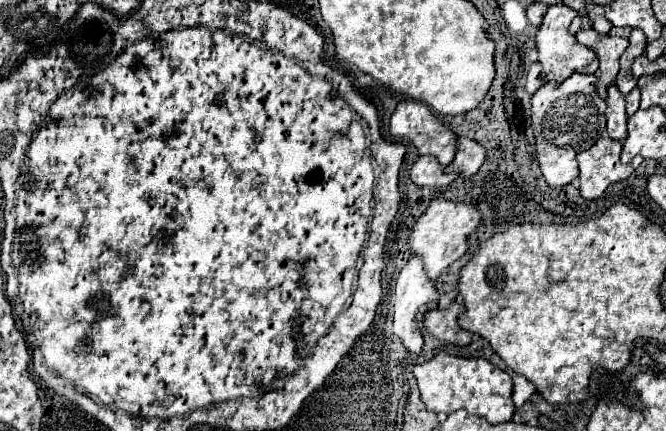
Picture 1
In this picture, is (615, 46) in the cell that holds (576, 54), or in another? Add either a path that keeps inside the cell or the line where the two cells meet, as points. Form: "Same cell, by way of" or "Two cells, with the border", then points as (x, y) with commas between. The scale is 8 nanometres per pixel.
Two cells, with the border (575, 36), (575, 38), (578, 40), (578, 43), (581, 43), (582, 45), (589, 47), (598, 56), (598, 74)

